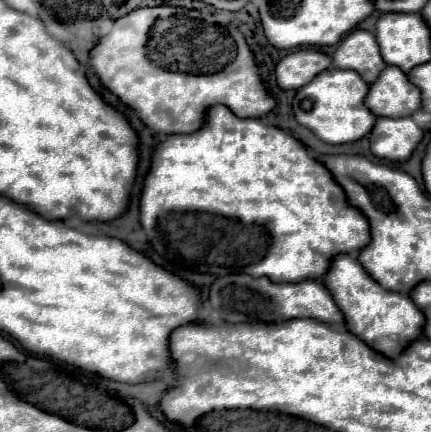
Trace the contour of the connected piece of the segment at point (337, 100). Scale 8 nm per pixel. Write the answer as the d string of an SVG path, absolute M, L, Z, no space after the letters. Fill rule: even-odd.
M328 68L322 74L318 74L308 86L302 86L294 100L292 110L296 120L310 128L320 140L328 144L346 144L356 142L364 136L368 136L368 130L372 130L372 122L376 122L376 114L364 106L364 98L368 96L368 86L360 74L352 74L352 70L336 70Z

